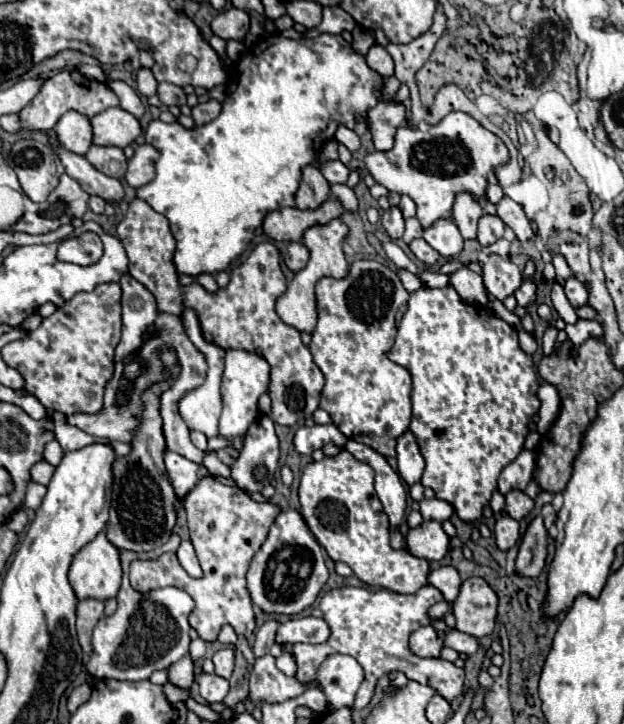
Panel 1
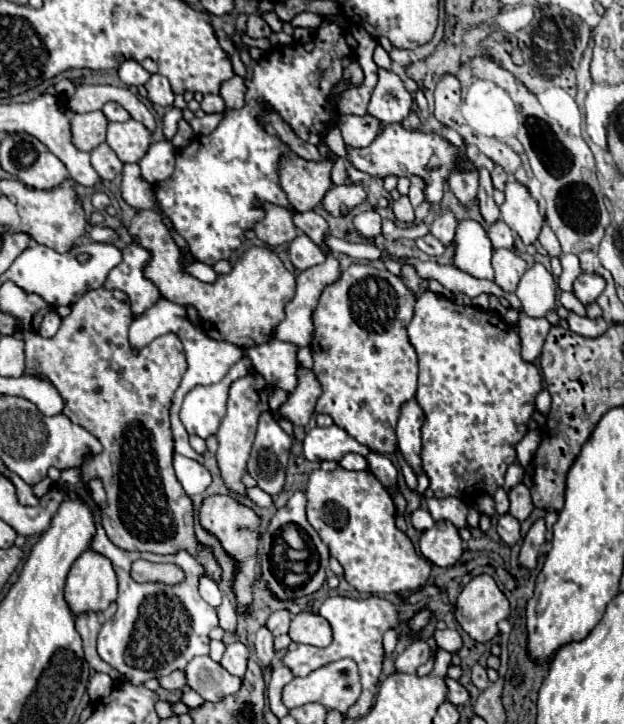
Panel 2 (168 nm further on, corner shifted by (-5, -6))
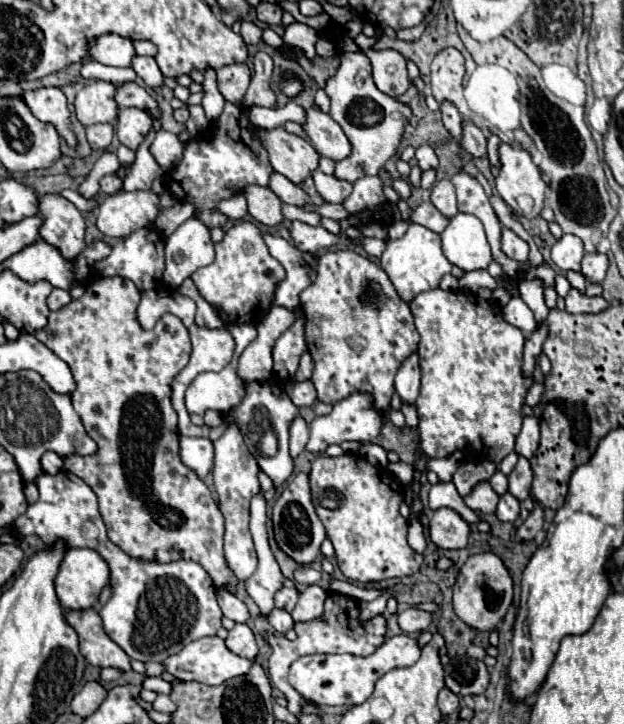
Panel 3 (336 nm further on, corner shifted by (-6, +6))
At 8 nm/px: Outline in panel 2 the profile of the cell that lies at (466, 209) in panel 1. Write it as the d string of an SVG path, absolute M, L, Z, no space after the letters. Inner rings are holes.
M452 170L448 176L448 186L456 194L456 198L464 204L472 204L478 196L478 174L476 170Z

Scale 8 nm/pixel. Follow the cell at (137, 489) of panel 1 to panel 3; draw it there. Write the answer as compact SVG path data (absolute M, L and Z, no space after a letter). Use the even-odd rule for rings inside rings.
M117 276L115 278L95 278L91 284L87 284L85 294L79 300L71 300L71 304L67 304L65 308L61 308L57 312L51 312L47 326L35 332L35 338L41 340L55 356L59 356L71 368L73 378L77 382L77 390L71 394L73 408L81 416L87 434L97 442L97 452L91 454L91 456L65 456L63 458L65 460L65 470L69 470L71 474L79 476L97 494L99 512L101 512L103 522L107 526L109 540L113 544L117 544L121 550L129 552L131 556L145 558L145 560L161 560L161 562L171 562L171 560L181 560L181 558L195 560L195 562L199 562L209 572L209 576L211 576L211 580L213 580L213 584L217 588L227 588L231 594L235 594L237 592L237 576L233 576L233 570L229 568L229 564L225 560L225 554L223 554L223 516L221 516L221 512L219 512L219 508L217 508L209 488L179 458L179 432L177 432L177 414L175 414L175 410L171 406L171 382L177 376L177 372L181 368L185 368L187 362L189 362L189 356L191 356L189 334L187 334L187 328L183 326L183 322L177 316L173 316L173 314L165 314L157 322L157 326L153 330L143 330L139 326L135 314L133 314L133 300L139 300L139 298L141 298L141 294L139 294L137 286L131 280L117 278Z

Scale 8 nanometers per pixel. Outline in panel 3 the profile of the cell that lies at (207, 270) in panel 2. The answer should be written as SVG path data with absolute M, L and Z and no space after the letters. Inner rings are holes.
M191 218L183 222L165 242L165 274L163 280L169 288L179 288L197 268L209 266L215 260L209 230Z

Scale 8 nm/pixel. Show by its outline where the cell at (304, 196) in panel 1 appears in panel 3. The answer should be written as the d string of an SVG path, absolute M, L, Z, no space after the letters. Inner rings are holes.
M285 128L261 130L261 140L269 152L275 172L301 186L319 168L319 152L303 138L285 132Z

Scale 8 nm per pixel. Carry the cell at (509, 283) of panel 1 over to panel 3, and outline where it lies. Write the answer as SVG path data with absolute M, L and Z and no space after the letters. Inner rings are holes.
M503 228L503 236L501 236L501 250L515 262L527 262L529 256L529 246L509 228Z

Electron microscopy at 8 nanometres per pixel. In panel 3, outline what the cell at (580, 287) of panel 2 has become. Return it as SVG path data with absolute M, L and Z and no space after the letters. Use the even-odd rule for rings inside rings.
M585 254L581 262L581 274L593 282L601 284L607 272L607 256L605 254Z

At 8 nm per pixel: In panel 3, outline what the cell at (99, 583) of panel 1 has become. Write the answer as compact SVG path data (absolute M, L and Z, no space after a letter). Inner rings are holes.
M69 548L55 578L57 596L67 610L91 608L109 584L107 562L91 548Z

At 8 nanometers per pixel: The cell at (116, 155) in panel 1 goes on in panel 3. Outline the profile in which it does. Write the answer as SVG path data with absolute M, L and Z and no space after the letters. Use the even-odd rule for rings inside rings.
M95 124L87 128L87 140L91 142L93 150L107 150L113 140L113 126L111 124Z

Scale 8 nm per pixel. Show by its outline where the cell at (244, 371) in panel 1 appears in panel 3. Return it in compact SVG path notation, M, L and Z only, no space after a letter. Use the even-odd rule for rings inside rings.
M229 422L223 436L217 438L213 444L215 444L213 478L219 494L219 504L221 504L219 508L225 516L225 558L235 576L239 580L247 580L257 568L257 554L249 532L249 500L259 492L259 480L257 480L259 466L253 454L247 450L237 422Z

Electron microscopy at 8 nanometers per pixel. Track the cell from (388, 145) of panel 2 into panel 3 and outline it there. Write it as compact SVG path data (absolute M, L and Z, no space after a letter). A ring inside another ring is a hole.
M309 108L307 110L307 122L303 126L311 138L313 148L327 158L333 158L335 162L345 160L353 146L349 142L349 138L345 136L345 132L341 130L341 126L325 112Z

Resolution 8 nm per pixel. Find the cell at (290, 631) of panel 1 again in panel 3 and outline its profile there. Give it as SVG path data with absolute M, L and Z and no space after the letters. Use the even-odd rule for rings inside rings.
M309 586L299 594L299 602L293 608L291 616L295 622L311 622L323 616L323 602L325 602L325 590L321 586Z

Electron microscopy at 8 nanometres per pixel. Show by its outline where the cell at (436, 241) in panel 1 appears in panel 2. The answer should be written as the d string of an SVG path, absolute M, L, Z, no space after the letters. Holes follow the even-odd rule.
M444 210L444 212L440 212L440 214L434 218L434 222L432 222L432 226L430 226L430 232L432 232L442 244L450 246L452 240L454 240L456 224L458 224L458 222L456 222L454 214L452 214L450 210Z

